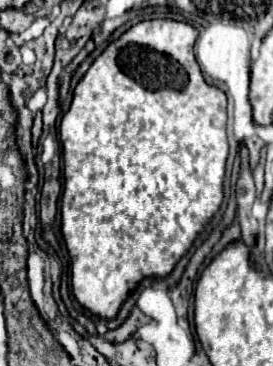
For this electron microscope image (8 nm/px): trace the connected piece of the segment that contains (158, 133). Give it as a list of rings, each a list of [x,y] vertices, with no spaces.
[[[146,20],[132,26],[116,42],[96,58],[86,76],[74,88],[74,98],[70,110],[62,116],[60,140],[62,140],[62,158],[64,158],[64,192],[62,192],[62,234],[66,240],[68,254],[72,258],[72,292],[76,300],[90,312],[102,318],[114,318],[136,288],[136,284],[146,276],[166,276],[172,272],[176,262],[186,254],[194,238],[206,226],[206,222],[216,214],[222,204],[222,182],[224,168],[228,158],[228,140],[226,140],[226,96],[216,86],[208,86],[202,78],[202,72],[196,64],[192,46],[198,32],[186,22],[176,20]]]

